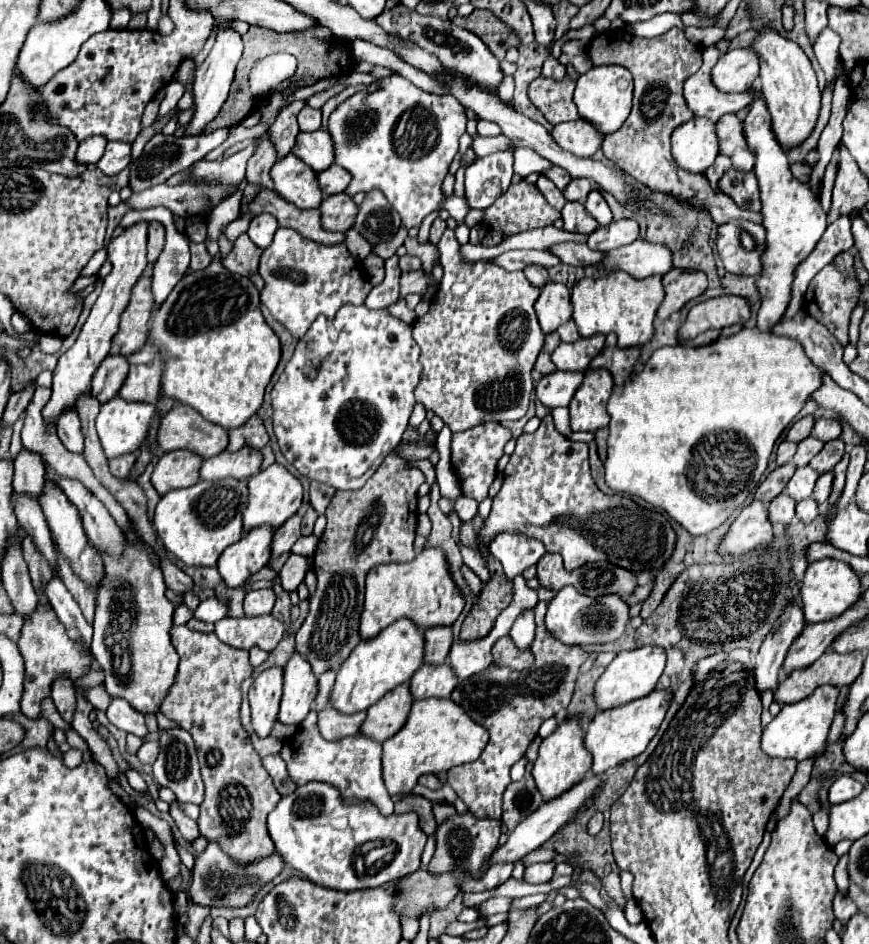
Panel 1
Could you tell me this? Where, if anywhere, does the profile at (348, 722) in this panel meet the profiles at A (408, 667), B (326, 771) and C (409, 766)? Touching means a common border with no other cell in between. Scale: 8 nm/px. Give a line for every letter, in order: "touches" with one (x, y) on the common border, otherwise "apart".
A: touches (345, 713)
B: touches (325, 737)
C: apart

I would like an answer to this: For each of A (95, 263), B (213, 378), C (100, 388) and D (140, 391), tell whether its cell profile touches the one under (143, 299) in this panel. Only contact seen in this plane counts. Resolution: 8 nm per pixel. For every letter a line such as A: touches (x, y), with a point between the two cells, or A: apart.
A: apart
B: touches (149, 324)
C: touches (118, 355)
D: touches (138, 350)

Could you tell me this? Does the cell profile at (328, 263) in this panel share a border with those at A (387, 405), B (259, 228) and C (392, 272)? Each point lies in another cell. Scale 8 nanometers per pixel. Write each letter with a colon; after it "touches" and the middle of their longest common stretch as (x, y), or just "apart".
A: touches (330, 317)
B: touches (273, 239)
C: touches (367, 294)

